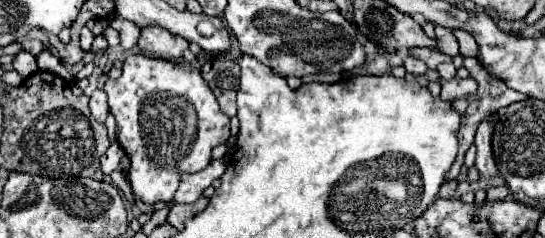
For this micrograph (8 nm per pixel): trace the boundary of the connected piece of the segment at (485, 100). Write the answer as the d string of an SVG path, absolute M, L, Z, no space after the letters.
M464 57L464 67L470 71L472 79L476 79L476 81L478 81L478 93L476 93L474 97L460 99L460 101L456 101L456 103L452 105L452 107L460 113L462 123L460 123L460 133L458 133L458 155L456 155L454 165L452 165L452 167L450 167L450 171L446 173L446 181L458 179L458 175L460 175L460 167L464 165L464 153L466 153L466 151L468 151L468 147L474 143L474 133L476 133L476 129L478 129L480 121L482 121L482 119L486 119L486 117L490 117L492 113L496 113L500 107L508 107L510 103L516 103L516 101L526 99L526 95L524 95L524 97L522 97L522 95L518 95L518 91L510 89L502 79L498 79L498 77L490 75L490 73L480 65L480 61L478 61L478 59L474 59L474 57Z

